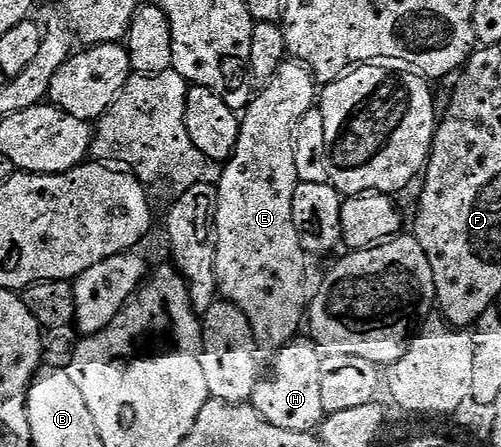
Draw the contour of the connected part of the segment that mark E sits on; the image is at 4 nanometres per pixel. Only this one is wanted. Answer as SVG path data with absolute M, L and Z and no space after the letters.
M284 62L277 70L277 74L272 80L266 81L263 93L256 95L251 103L247 105L241 116L239 126L239 137L237 138L237 146L233 150L233 154L222 165L223 173L217 179L217 187L219 189L219 197L217 198L217 214L215 215L215 245L217 246L217 278L219 279L219 294L224 300L228 300L230 304L235 304L245 314L245 318L249 322L249 326L255 335L255 343L260 349L272 348L278 350L284 348L286 344L290 344L292 340L300 335L299 327L304 327L305 313L309 308L309 288L303 285L303 279L307 276L308 257L305 255L303 248L299 245L297 238L297 226L293 226L293 194L295 187L299 182L297 174L297 166L293 162L293 142L295 141L295 125L305 113L307 113L317 100L317 81L311 75L311 71L304 64L298 62Z

